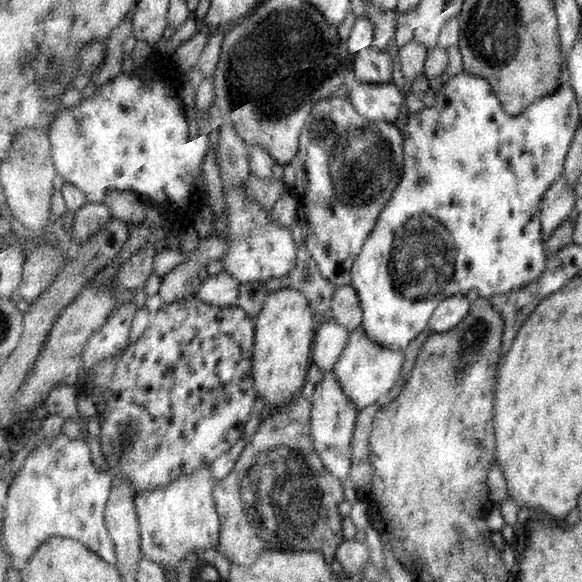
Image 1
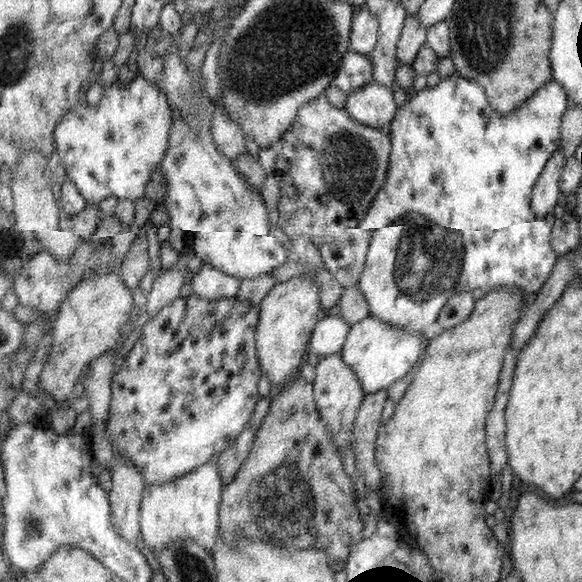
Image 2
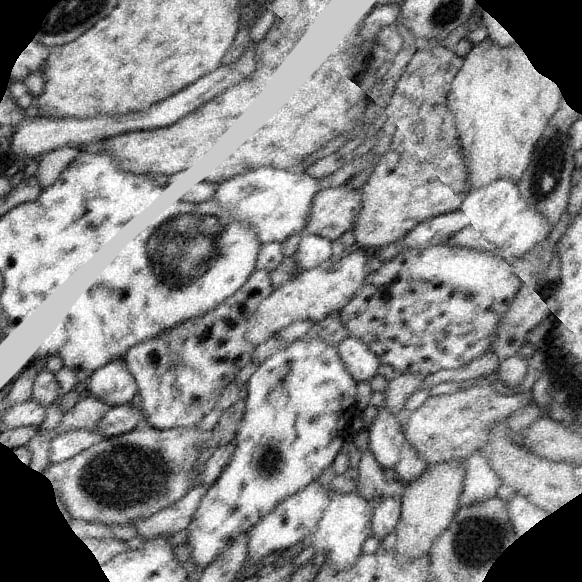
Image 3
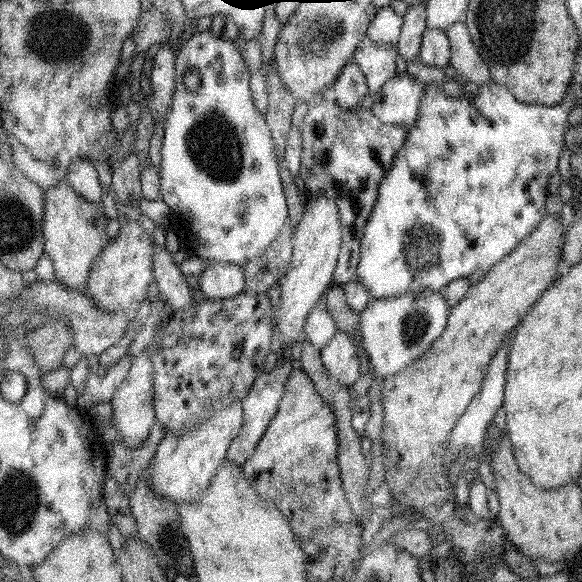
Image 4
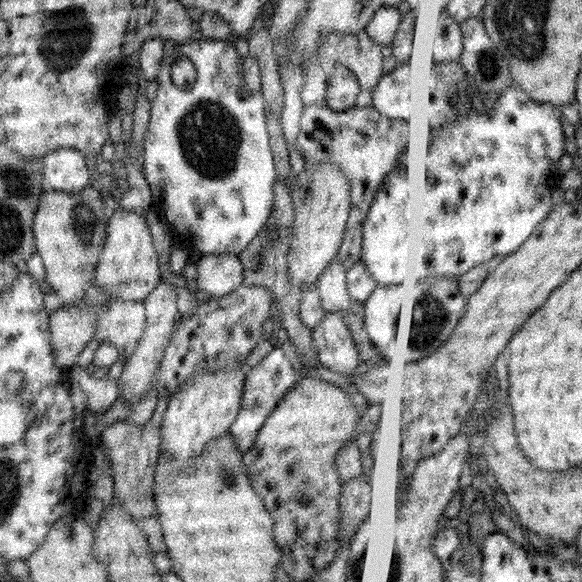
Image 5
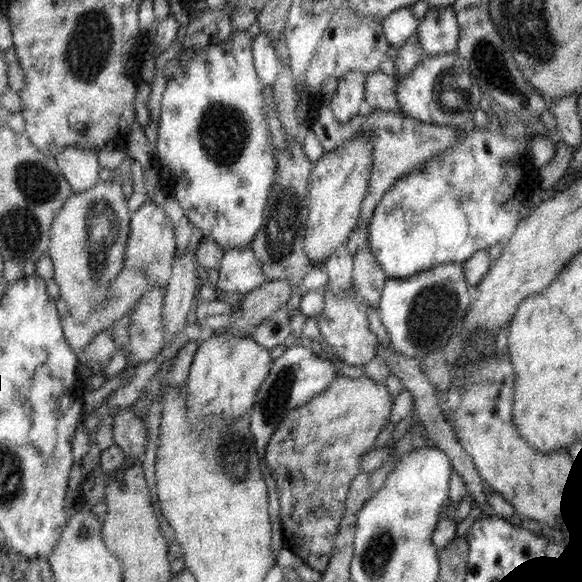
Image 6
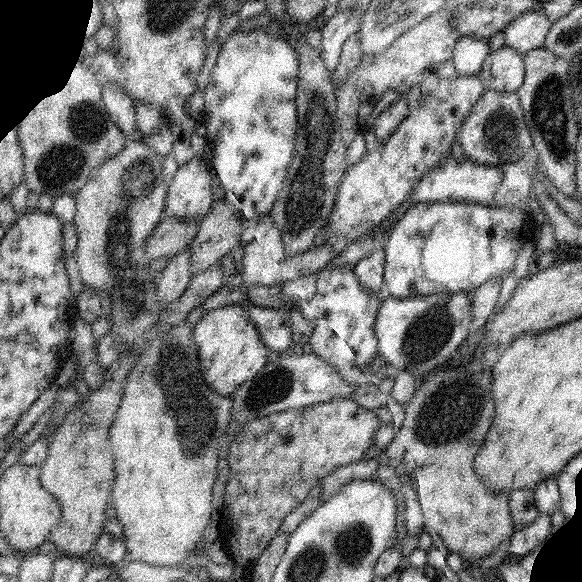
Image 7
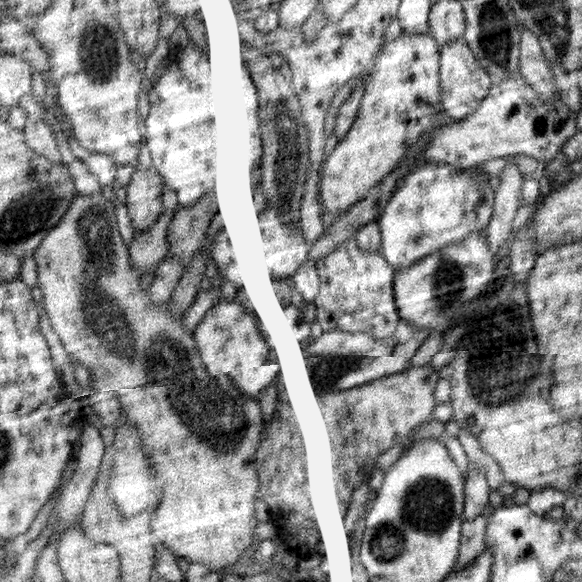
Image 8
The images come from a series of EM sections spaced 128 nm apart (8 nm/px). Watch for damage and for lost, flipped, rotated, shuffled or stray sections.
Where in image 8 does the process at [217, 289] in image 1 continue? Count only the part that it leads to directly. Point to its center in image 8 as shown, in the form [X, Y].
[270, 250]

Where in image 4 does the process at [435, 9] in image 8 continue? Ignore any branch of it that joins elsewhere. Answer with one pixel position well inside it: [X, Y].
[437, 45]

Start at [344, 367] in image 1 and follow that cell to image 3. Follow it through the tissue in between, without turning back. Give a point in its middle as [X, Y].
[274, 200]

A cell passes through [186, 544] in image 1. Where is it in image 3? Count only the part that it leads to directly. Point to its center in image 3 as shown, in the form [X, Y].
[496, 212]

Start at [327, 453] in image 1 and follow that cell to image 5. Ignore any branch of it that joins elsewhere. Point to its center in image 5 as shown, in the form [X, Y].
[337, 351]

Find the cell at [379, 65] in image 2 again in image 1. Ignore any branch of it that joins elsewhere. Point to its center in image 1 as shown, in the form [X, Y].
[385, 22]

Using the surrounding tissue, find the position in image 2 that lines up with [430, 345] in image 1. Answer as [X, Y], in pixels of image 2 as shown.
[433, 344]

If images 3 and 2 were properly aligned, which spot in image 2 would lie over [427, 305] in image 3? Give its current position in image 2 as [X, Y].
[205, 372]

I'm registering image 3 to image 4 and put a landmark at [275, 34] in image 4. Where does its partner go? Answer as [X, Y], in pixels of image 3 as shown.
[145, 506]

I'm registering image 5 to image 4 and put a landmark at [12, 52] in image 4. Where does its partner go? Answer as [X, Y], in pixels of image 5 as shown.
[1, 50]

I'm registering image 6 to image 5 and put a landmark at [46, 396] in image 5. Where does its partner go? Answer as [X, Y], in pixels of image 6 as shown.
[49, 397]

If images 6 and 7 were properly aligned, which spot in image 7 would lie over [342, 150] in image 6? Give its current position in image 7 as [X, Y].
[374, 161]

